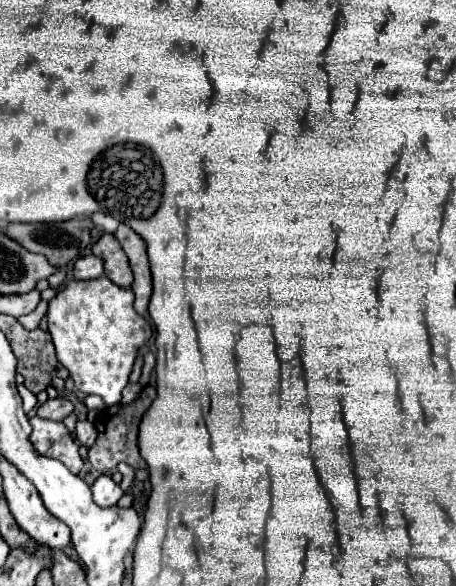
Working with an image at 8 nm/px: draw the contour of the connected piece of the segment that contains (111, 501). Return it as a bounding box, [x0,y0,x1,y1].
[92,475,124,507]

